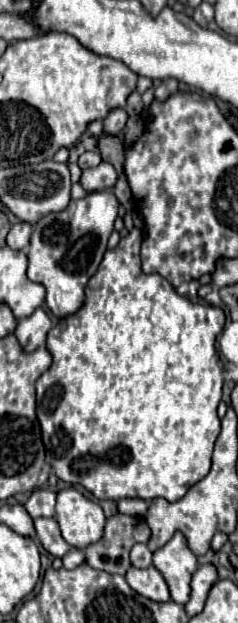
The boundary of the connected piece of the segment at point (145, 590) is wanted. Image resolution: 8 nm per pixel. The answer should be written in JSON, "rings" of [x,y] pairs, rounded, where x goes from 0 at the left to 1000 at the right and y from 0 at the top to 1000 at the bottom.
{"rings":[[[546,910],[529,920],[529,933],[571,952],[588,952],[639,965],[706,965],[714,961],[706,939],[655,910],[622,910],[622,913]]]}

